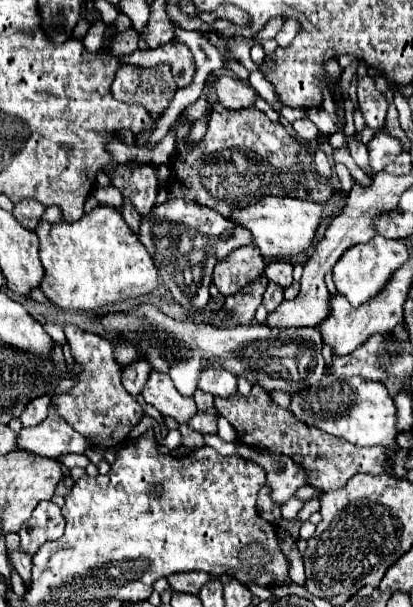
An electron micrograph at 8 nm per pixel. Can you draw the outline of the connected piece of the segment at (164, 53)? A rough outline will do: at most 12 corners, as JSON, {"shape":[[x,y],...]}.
{"shape":[[171,41],[157,49],[133,51],[121,65],[169,63],[179,87],[195,75],[187,45]]}

